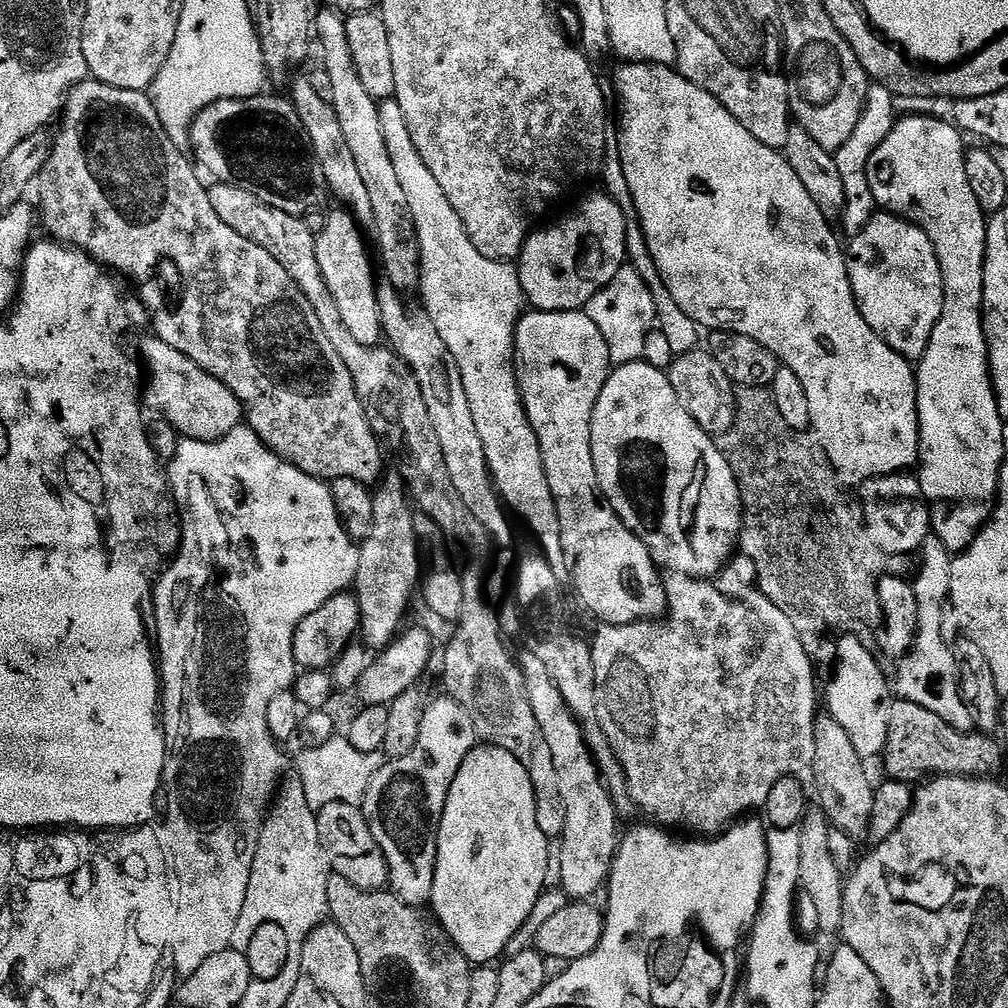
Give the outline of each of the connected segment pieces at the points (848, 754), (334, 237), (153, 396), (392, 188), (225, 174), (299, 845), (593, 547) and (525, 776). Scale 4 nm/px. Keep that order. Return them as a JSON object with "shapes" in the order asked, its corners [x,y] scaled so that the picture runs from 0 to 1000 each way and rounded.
{"shapes":[[[[822,708],[814,709],[810,715],[810,739],[804,763],[804,770],[810,773],[810,790],[813,793],[812,801],[821,811],[824,820],[835,823],[835,827],[846,831],[860,830],[861,821],[865,818],[863,808],[867,804],[867,778],[861,775],[861,770],[857,767],[857,760],[859,760],[859,754],[847,744],[839,724],[831,719],[828,712]]],[[[343,208],[336,209],[327,211],[321,227],[313,231],[315,268],[335,304],[342,327],[349,332],[351,339],[371,345],[379,337],[377,309],[373,299],[375,282],[369,279],[369,262],[365,259],[365,250],[361,247],[352,215]]],[[[147,331],[147,334],[144,335],[143,338],[139,341],[139,349],[143,352],[143,361],[142,364],[145,366],[147,364],[147,369],[151,372],[151,378],[146,378],[145,381],[145,401],[151,404],[150,408],[154,410],[156,413],[164,413],[168,419],[172,421],[175,425],[176,430],[180,434],[186,435],[188,437],[199,437],[200,438],[212,438],[213,437],[218,437],[222,433],[227,433],[231,429],[232,426],[239,424],[240,421],[240,402],[238,400],[238,396],[235,395],[233,391],[230,390],[225,383],[223,383],[220,379],[216,379],[216,375],[212,375],[208,371],[204,371],[204,367],[200,367],[197,365],[195,361],[192,359],[188,359],[188,355],[185,355],[185,351],[177,351],[177,347],[173,347],[173,343],[165,343],[165,339],[161,339],[155,334],[154,331]]],[[[321,8],[313,15],[312,34],[317,42],[321,56],[319,65],[327,75],[330,84],[329,108],[338,122],[339,133],[350,152],[351,161],[358,173],[359,181],[366,191],[367,204],[371,208],[371,231],[375,238],[375,250],[383,270],[382,277],[393,288],[406,292],[414,289],[417,283],[417,241],[415,240],[410,214],[407,212],[403,192],[395,182],[391,161],[383,148],[383,139],[379,136],[376,102],[367,97],[356,80],[355,71],[350,66],[347,44],[344,41],[342,19],[330,9]]],[[[266,94],[217,99],[201,107],[190,123],[189,154],[203,172],[206,170],[211,175],[211,180],[236,185],[236,188],[245,188],[252,192],[252,196],[264,200],[264,204],[272,204],[284,212],[302,216],[305,210],[312,209],[320,200],[321,194],[326,193],[325,184],[321,182],[319,169],[312,157],[306,134],[289,98]]],[[[287,765],[277,775],[276,785],[258,823],[252,859],[248,863],[248,879],[244,883],[244,895],[240,895],[231,938],[246,938],[252,925],[262,916],[274,916],[282,922],[291,938],[301,937],[316,917],[326,912],[323,891],[326,868],[326,853],[316,831],[314,807],[308,796],[304,796],[304,784],[297,766]]],[[[535,308],[521,309],[515,319],[512,321],[512,347],[510,350],[510,360],[512,362],[512,377],[516,380],[516,393],[520,397],[522,415],[534,435],[534,442],[538,448],[538,458],[542,466],[542,478],[546,478],[546,490],[552,499],[554,506],[554,518],[558,522],[558,542],[565,557],[565,572],[571,578],[571,587],[575,590],[575,595],[592,611],[592,616],[600,619],[627,619],[630,615],[650,615],[660,610],[663,602],[663,594],[659,589],[659,579],[653,561],[647,555],[641,541],[626,526],[619,521],[611,511],[611,507],[604,504],[595,486],[593,470],[589,466],[589,446],[587,445],[587,416],[589,415],[589,403],[593,399],[593,391],[597,391],[597,383],[601,383],[603,370],[607,368],[609,362],[605,355],[605,347],[601,347],[601,337],[585,319],[582,309],[572,308],[570,310],[537,310]]],[[[487,740],[469,742],[466,749],[458,756],[458,760],[446,780],[444,791],[442,792],[442,800],[438,804],[435,820],[433,821],[433,862],[431,863],[431,879],[429,880],[427,894],[427,901],[431,906],[432,912],[439,919],[440,925],[445,931],[452,936],[454,942],[463,950],[465,956],[469,958],[484,958],[489,954],[495,953],[505,943],[504,936],[515,927],[516,920],[527,911],[528,904],[531,903],[532,896],[536,893],[536,888],[541,888],[542,885],[540,876],[542,875],[544,835],[545,830],[540,829],[538,823],[534,823],[532,789],[530,788],[530,782],[526,776],[526,768],[522,764],[522,760],[518,760],[518,756],[514,756],[510,748],[506,748],[497,742],[489,742]]]]}

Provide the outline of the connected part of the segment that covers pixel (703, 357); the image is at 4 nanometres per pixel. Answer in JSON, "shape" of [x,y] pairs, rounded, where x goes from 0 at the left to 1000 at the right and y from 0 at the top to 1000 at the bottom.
{"shape":[[[701,347],[677,349],[670,354],[662,365],[663,378],[669,383],[669,391],[673,391],[673,399],[692,419],[697,429],[707,435],[717,434],[726,425],[730,414],[730,391],[725,375],[712,363],[712,359]]]}

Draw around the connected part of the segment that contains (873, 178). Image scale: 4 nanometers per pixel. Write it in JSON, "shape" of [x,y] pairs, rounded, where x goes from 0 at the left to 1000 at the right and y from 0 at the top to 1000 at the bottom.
{"shape":[[[901,115],[888,120],[883,133],[862,155],[861,164],[858,166],[859,177],[862,179],[863,188],[869,197],[870,203],[876,209],[883,210],[887,214],[892,214],[895,218],[902,218],[904,222],[910,222],[913,227],[920,232],[925,241],[927,252],[931,252],[931,260],[935,268],[935,284],[937,285],[937,299],[935,300],[935,312],[923,331],[923,339],[919,343],[917,353],[911,358],[909,370],[909,406],[913,416],[913,454],[911,457],[911,475],[915,482],[915,490],[918,497],[924,501],[925,527],[924,531],[930,532],[945,550],[960,548],[962,538],[968,536],[968,529],[976,523],[980,513],[984,510],[984,505],[988,499],[988,482],[992,477],[992,463],[994,454],[998,451],[996,444],[996,425],[998,418],[993,415],[988,398],[988,388],[984,386],[984,370],[980,368],[980,340],[976,334],[976,257],[978,256],[978,232],[980,231],[980,218],[970,204],[970,196],[966,196],[966,188],[962,188],[962,181],[958,181],[958,161],[956,153],[958,144],[957,136],[951,127],[939,118],[929,119],[925,115]]]}

